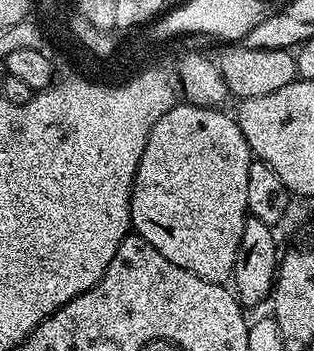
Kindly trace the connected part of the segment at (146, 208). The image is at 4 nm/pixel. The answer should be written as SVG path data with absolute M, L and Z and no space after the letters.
M177 102L150 129L142 161L138 161L132 182L131 230L140 235L182 269L211 283L227 284L236 264L238 245L242 241L244 225L249 218L246 205L246 177L254 162L252 150L235 118L215 106L199 107L197 103Z

